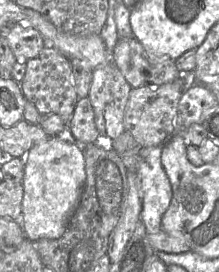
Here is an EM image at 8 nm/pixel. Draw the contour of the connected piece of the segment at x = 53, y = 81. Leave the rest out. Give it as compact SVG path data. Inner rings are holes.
M45 46L35 58L27 60L25 64L26 73L20 84L25 99L31 102L42 116L56 114L68 125L79 99L72 82L70 60L55 48Z

